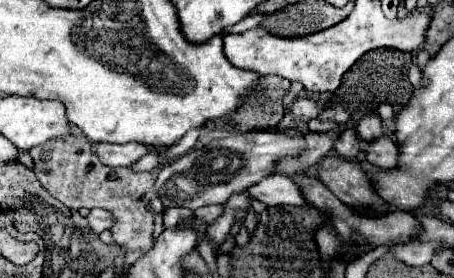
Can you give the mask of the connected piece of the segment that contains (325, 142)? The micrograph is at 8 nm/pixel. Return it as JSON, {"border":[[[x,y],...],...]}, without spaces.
{"border":[[[331,129],[331,131],[309,131],[305,135],[307,141],[307,149],[303,151],[301,157],[293,159],[283,159],[277,167],[277,173],[285,175],[285,173],[299,173],[299,171],[307,171],[311,165],[315,165],[317,161],[321,161],[321,157],[325,157],[331,149],[335,139],[339,137],[339,129]]]}

